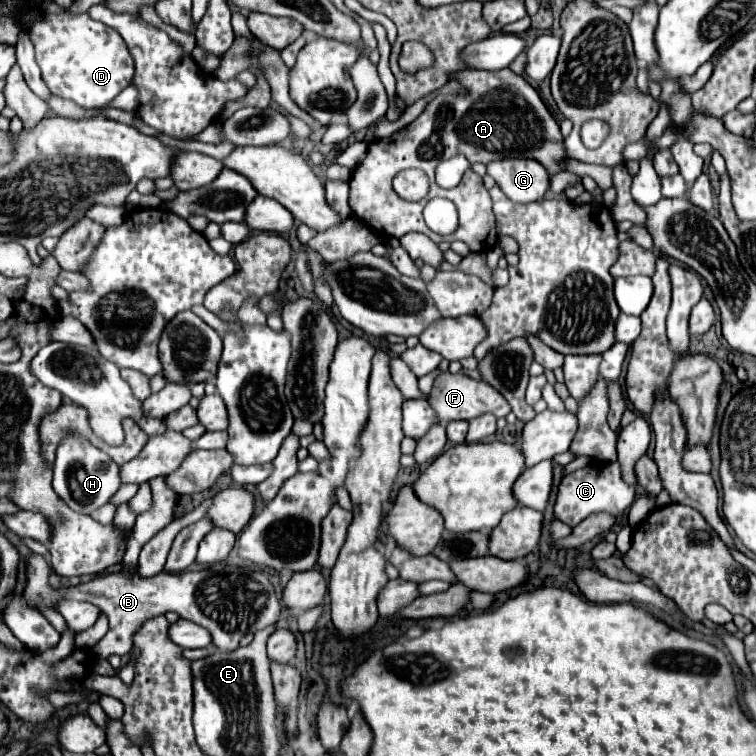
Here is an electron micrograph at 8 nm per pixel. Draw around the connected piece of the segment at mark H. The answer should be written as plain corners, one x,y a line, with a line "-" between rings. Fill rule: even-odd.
66,437
62,439
56,461
54,461
54,481
52,487
56,495
76,513
90,515
94,509
102,507
106,501
112,499
112,495
120,487
120,467
100,449
90,445
82,437

